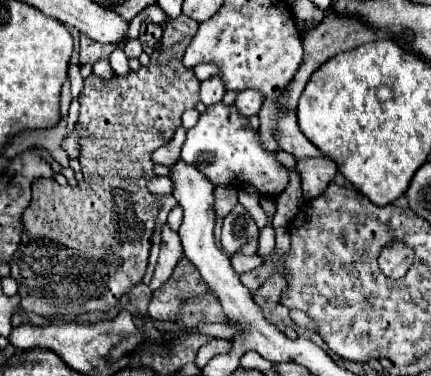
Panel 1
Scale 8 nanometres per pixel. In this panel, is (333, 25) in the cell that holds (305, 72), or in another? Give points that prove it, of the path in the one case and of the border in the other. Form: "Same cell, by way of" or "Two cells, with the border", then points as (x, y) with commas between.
Same cell, by way of (323, 41)

